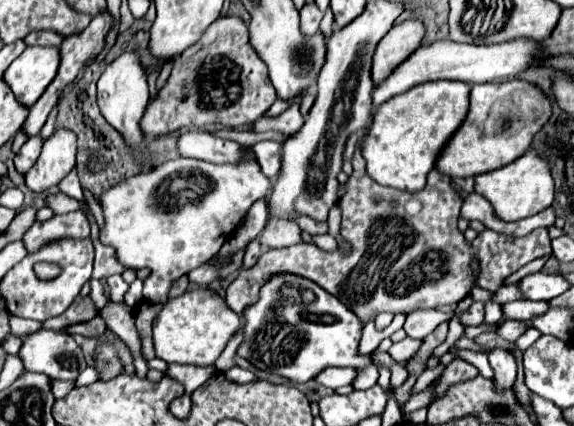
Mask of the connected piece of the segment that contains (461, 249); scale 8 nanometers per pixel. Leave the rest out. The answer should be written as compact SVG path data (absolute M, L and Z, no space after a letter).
M358 150L352 156L352 164L354 172L344 184L344 194L338 200L338 208L342 210L340 232L352 244L350 256L342 256L340 250L328 254L318 246L304 242L298 246L268 248L252 268L240 270L240 274L228 286L226 304L234 308L234 312L242 314L246 306L254 304L262 280L268 274L294 272L320 284L326 292L346 304L346 308L350 308L362 320L362 324L366 324L380 312L396 314L418 308L442 308L458 304L472 288L470 260L474 256L478 256L482 266L478 284L496 292L506 276L552 252L546 228L538 228L518 240L485 228L474 242L468 244L462 232L456 228L462 198L450 186L450 178L438 170L428 174L428 184L422 192L410 194L370 182Z

